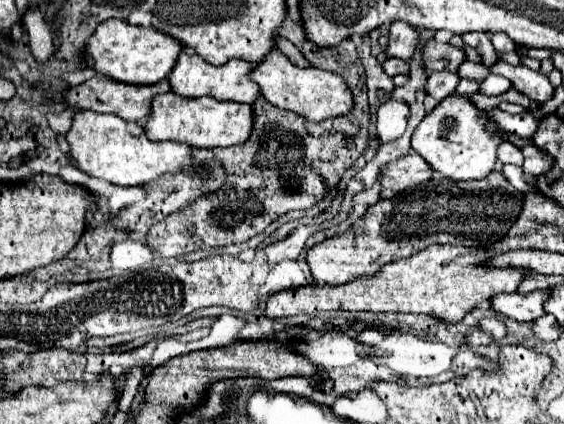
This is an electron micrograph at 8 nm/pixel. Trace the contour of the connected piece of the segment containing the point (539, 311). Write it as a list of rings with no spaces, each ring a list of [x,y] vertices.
[[[547,289],[531,293],[501,293],[493,299],[495,313],[501,313],[515,321],[533,321],[543,317],[543,301],[547,301]]]

